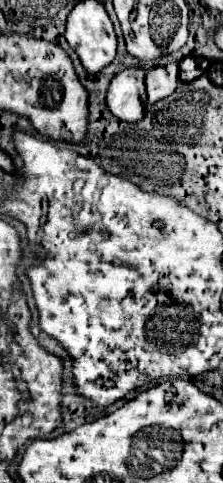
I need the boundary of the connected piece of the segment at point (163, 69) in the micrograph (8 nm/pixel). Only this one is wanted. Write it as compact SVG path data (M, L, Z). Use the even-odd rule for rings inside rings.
M159 64L145 74L145 90L147 102L153 104L165 96L169 96L179 82L179 68L177 64Z

